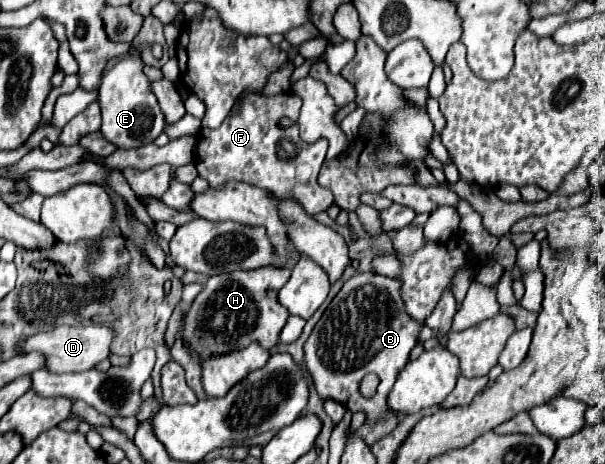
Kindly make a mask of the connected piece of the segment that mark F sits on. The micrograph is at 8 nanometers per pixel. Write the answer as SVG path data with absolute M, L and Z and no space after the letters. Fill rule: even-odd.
M288 91L282 95L274 95L274 97L264 97L264 95L248 95L242 103L242 109L238 115L228 115L224 119L224 123L218 129L200 129L198 135L198 147L196 147L196 169L198 175L204 177L210 187L222 187L224 183L230 181L242 181L242 183L252 183L258 187L264 187L268 191L272 191L276 197L282 199L292 199L298 205L304 207L304 211L308 215L316 215L320 211L324 211L334 199L332 193L326 191L324 187L318 185L316 177L322 169L326 151L328 151L328 139L318 139L314 143L306 143L300 135L298 135L298 123L294 123L292 127L284 129L280 125L282 119L292 119L298 121L300 115L300 107L302 107L302 99Z

